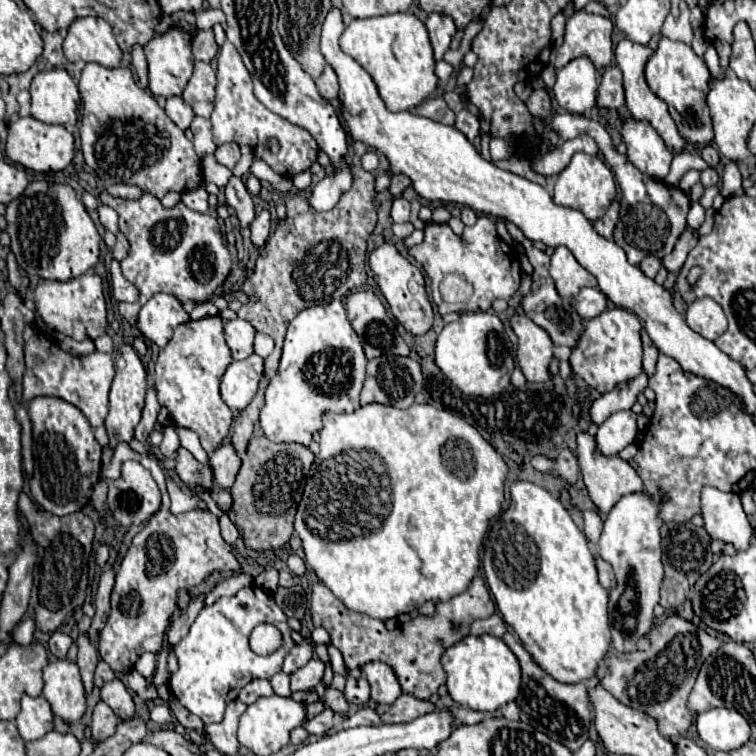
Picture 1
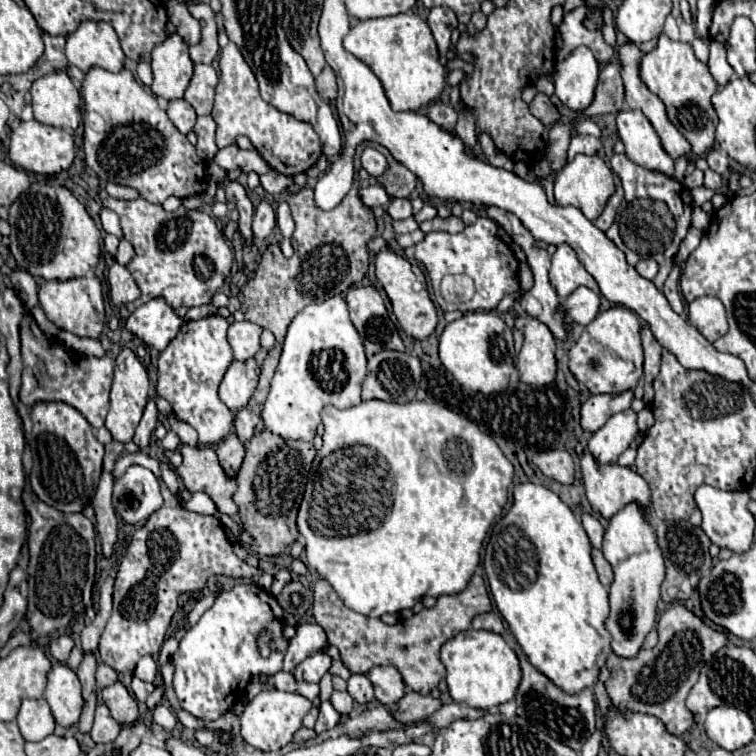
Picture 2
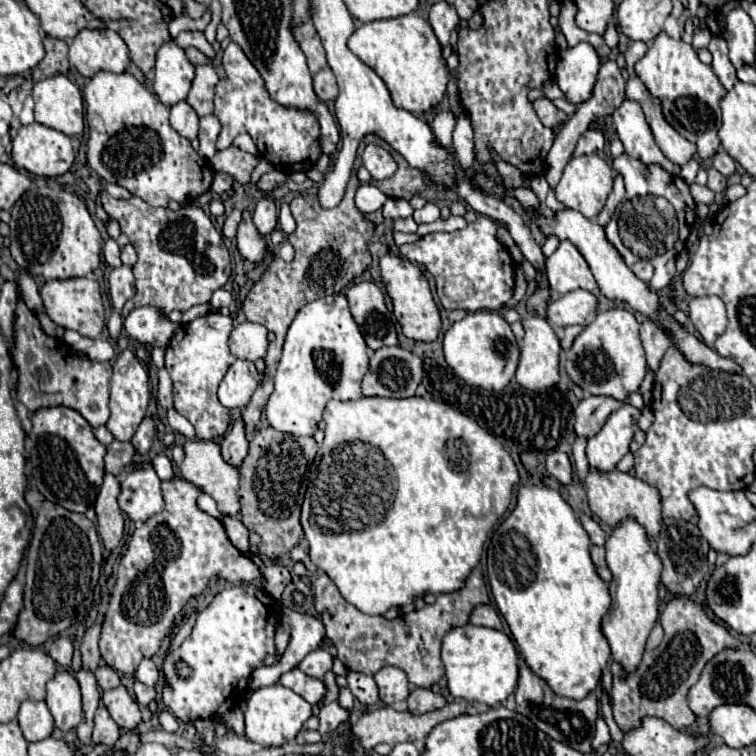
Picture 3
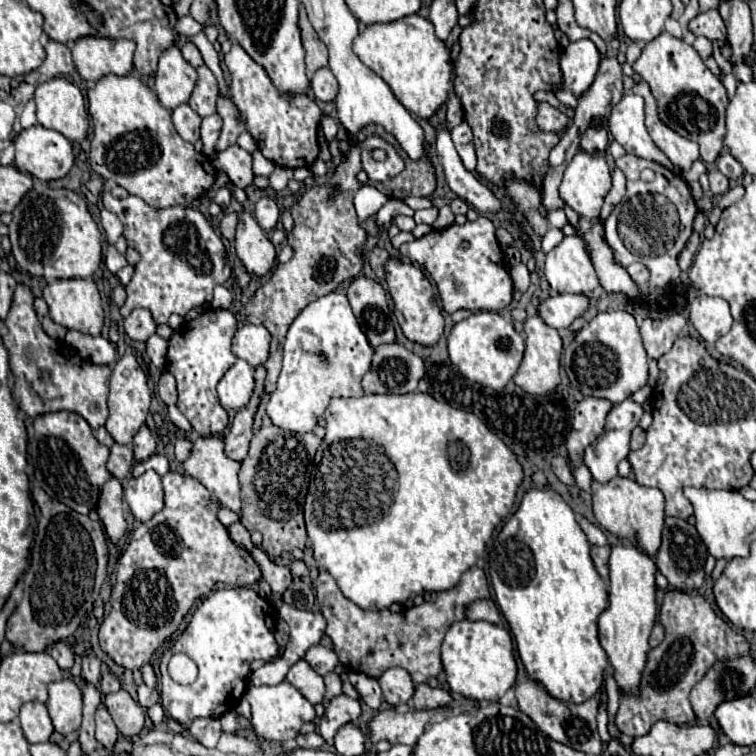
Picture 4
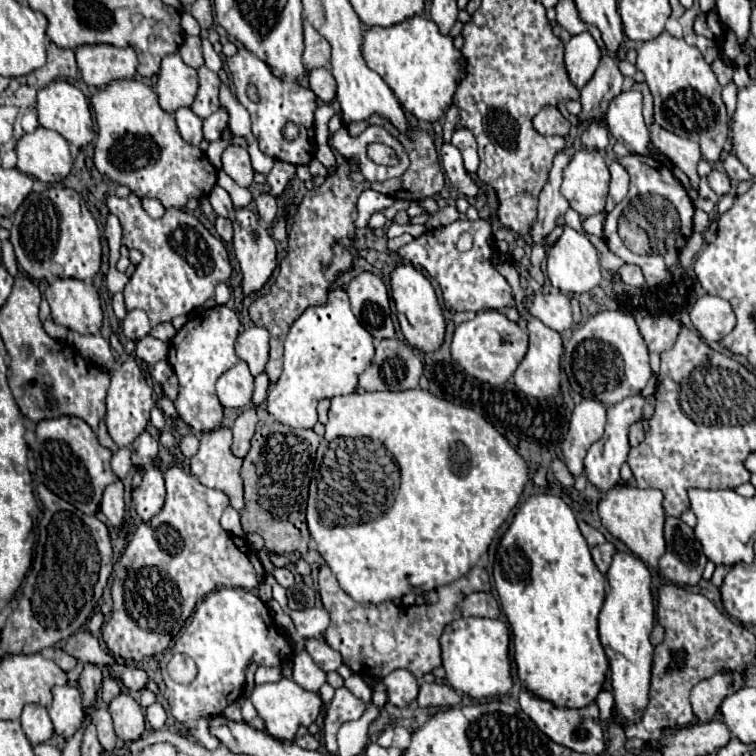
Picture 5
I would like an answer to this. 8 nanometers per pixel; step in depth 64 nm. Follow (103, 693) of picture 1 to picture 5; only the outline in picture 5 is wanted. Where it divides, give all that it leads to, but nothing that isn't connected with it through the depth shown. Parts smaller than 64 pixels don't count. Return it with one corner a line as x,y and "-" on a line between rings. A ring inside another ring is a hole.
120,694
110,702
108,708
112,714
114,732
124,744
138,740
144,734
144,714
140,704
132,696

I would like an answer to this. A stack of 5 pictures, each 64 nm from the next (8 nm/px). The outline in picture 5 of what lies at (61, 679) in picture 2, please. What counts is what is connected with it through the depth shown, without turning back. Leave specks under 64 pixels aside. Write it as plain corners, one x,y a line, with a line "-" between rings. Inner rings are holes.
56,686
52,690
54,702
48,708
48,714
54,724
54,732
62,738
74,736
82,724
82,698
74,686

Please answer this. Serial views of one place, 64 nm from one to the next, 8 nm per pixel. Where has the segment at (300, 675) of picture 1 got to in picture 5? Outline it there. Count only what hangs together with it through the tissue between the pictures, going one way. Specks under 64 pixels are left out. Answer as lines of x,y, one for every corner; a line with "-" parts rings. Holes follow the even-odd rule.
306,638
306,650
324,672
338,670
342,664
342,656
338,654
338,650
330,648
326,642
320,642
316,638

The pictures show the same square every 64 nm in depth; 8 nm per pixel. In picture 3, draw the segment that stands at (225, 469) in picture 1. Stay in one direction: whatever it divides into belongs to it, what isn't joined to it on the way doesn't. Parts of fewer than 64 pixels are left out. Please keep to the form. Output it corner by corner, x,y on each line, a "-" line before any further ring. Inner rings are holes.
242,416
234,420
232,428
224,434
220,440
222,446
222,456
226,462
240,466
242,460
248,454
248,436
246,436
246,422
242,422

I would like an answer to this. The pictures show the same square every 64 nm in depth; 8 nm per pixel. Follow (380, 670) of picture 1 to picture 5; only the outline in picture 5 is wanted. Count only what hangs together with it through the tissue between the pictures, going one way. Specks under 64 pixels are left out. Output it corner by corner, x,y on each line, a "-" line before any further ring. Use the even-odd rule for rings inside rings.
394,670
382,682
388,688
388,702
398,708
406,708
418,698
418,678
414,678
414,674
408,670

